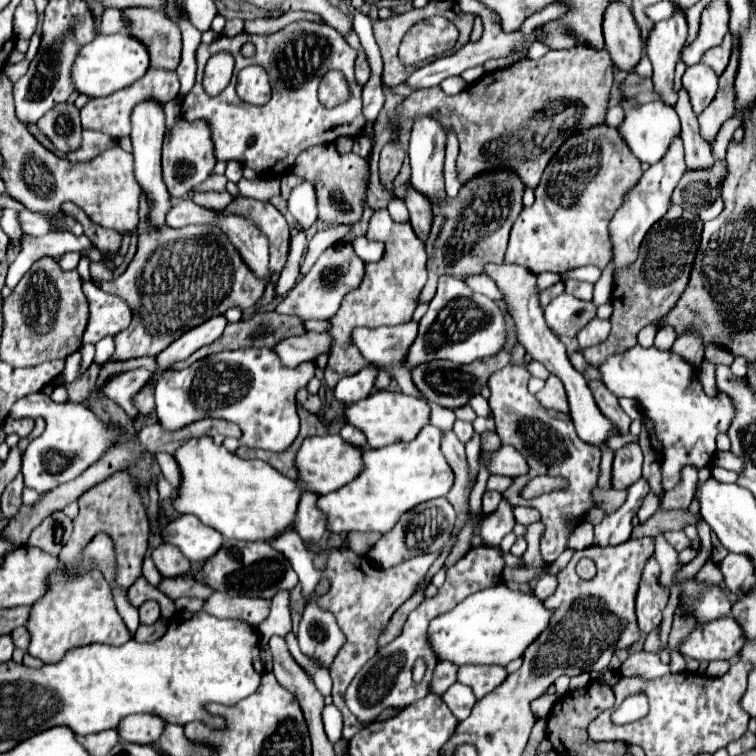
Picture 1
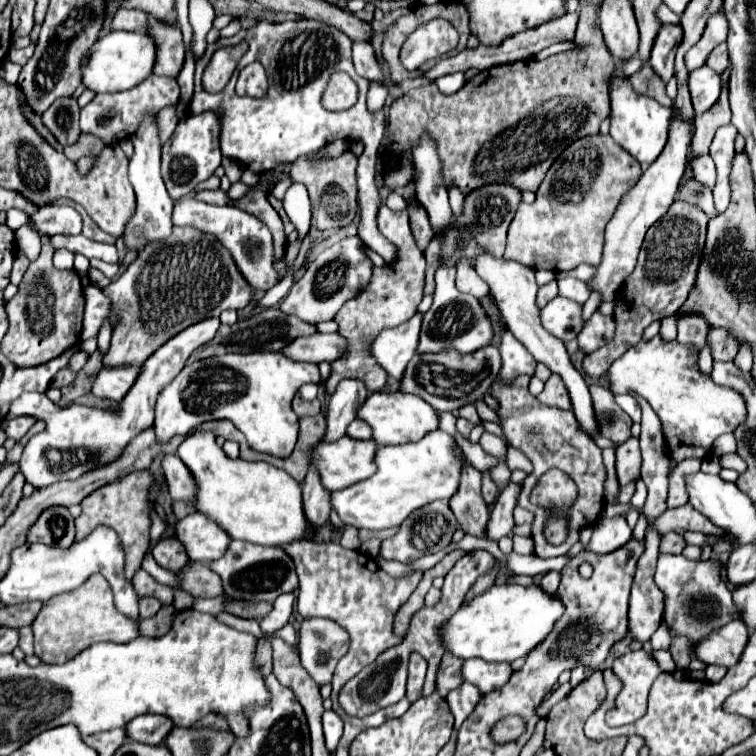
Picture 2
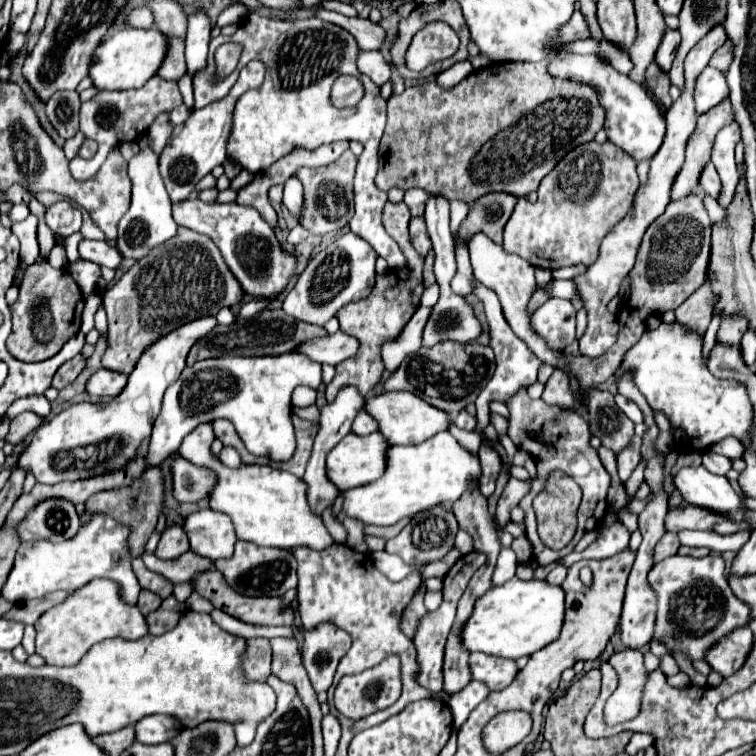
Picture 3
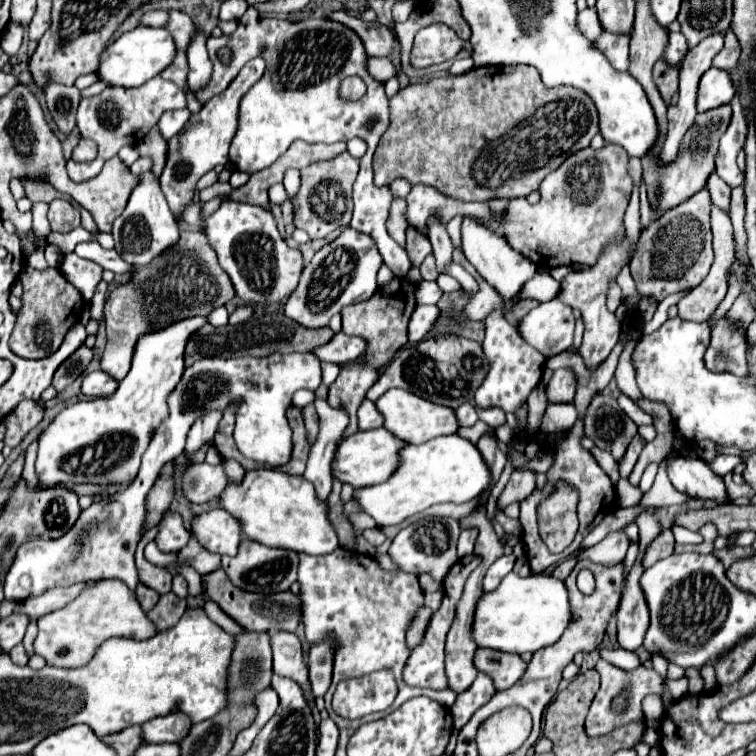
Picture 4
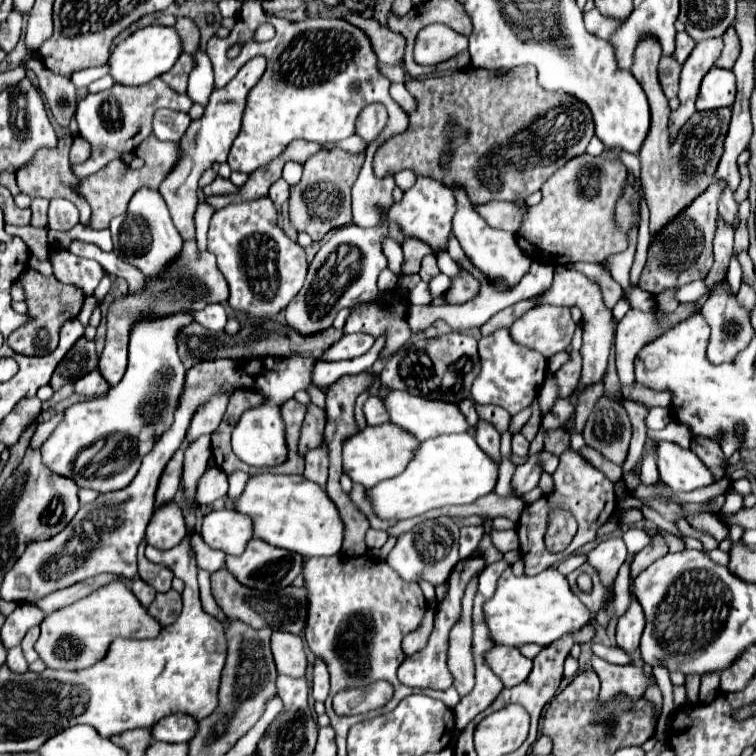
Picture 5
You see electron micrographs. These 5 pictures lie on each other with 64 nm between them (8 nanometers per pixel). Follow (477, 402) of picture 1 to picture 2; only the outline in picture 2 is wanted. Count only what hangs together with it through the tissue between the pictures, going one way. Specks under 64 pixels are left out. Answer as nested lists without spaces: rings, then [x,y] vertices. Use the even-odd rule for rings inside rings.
[[[480,398],[480,400],[476,400],[474,402],[474,406],[476,406],[476,412],[478,412],[478,416],[482,418],[482,420],[488,420],[488,422],[498,422],[498,414]]]

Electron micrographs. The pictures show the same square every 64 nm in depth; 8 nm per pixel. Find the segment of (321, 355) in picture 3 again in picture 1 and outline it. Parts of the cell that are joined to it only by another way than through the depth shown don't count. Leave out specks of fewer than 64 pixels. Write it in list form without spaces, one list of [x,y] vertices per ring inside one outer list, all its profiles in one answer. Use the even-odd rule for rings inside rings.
[[[306,332],[302,336],[294,336],[276,344],[274,352],[280,356],[284,366],[296,366],[306,360],[318,358],[322,352],[328,352],[328,334]]]

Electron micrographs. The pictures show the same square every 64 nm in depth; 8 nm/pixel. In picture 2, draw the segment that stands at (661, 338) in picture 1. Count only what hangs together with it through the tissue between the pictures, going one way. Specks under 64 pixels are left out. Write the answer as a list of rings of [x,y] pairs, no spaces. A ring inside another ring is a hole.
[[[668,316],[668,318],[662,320],[660,338],[662,340],[674,340],[676,338],[676,318],[674,316]]]

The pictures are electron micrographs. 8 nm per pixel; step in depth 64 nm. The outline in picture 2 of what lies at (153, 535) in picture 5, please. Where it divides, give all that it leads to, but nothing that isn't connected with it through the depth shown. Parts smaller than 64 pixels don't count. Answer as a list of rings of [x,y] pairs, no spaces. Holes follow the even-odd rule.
[[[164,538],[160,540],[154,548],[152,548],[152,556],[154,560],[172,572],[182,570],[188,564],[188,556],[184,552],[184,546],[176,540],[176,538]]]

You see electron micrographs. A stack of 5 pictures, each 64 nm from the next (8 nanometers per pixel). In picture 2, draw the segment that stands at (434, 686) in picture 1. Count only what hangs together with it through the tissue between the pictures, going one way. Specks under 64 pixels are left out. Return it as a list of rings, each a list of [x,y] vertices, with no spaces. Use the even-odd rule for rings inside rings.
[[[444,656],[438,668],[438,678],[436,678],[436,692],[440,696],[446,696],[452,688],[458,688],[464,680],[460,676],[462,660],[456,660],[456,656]]]

